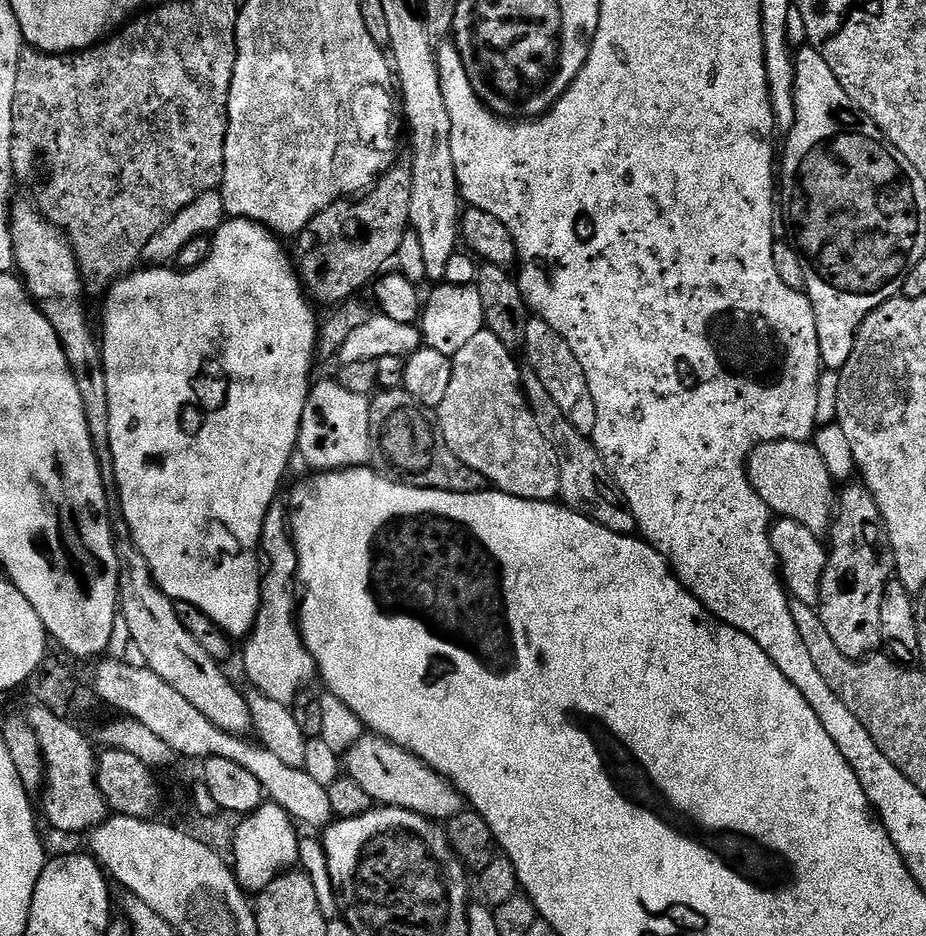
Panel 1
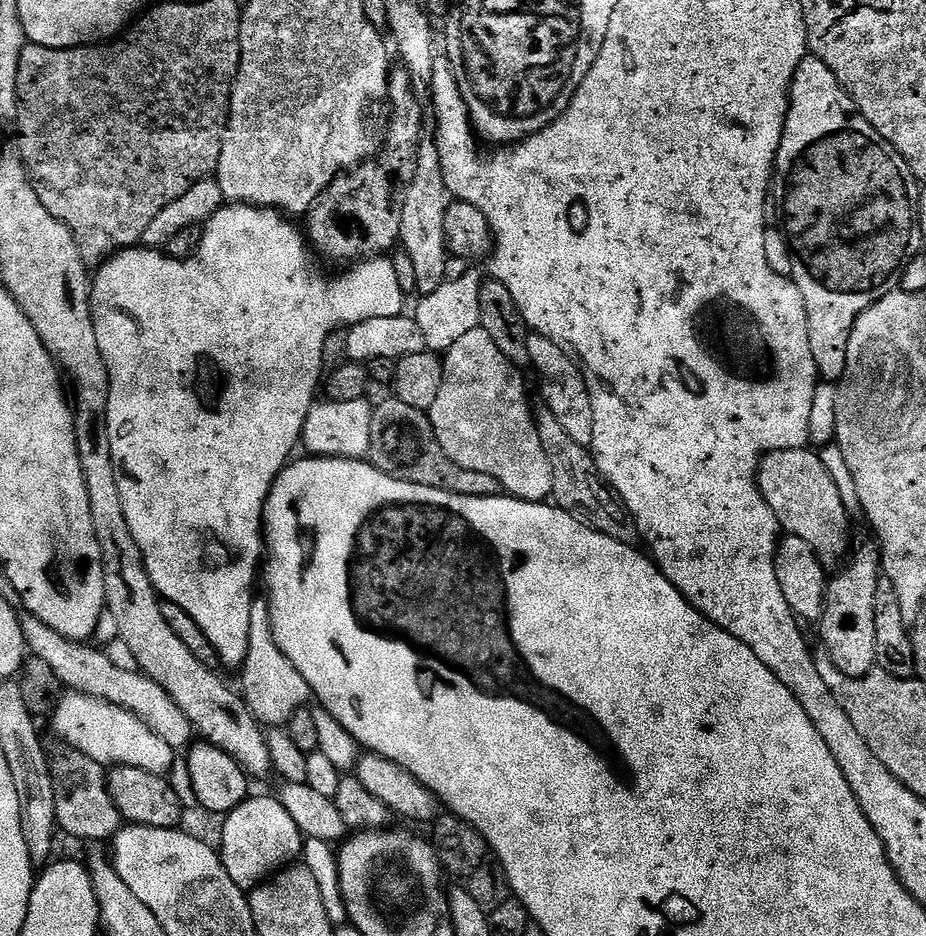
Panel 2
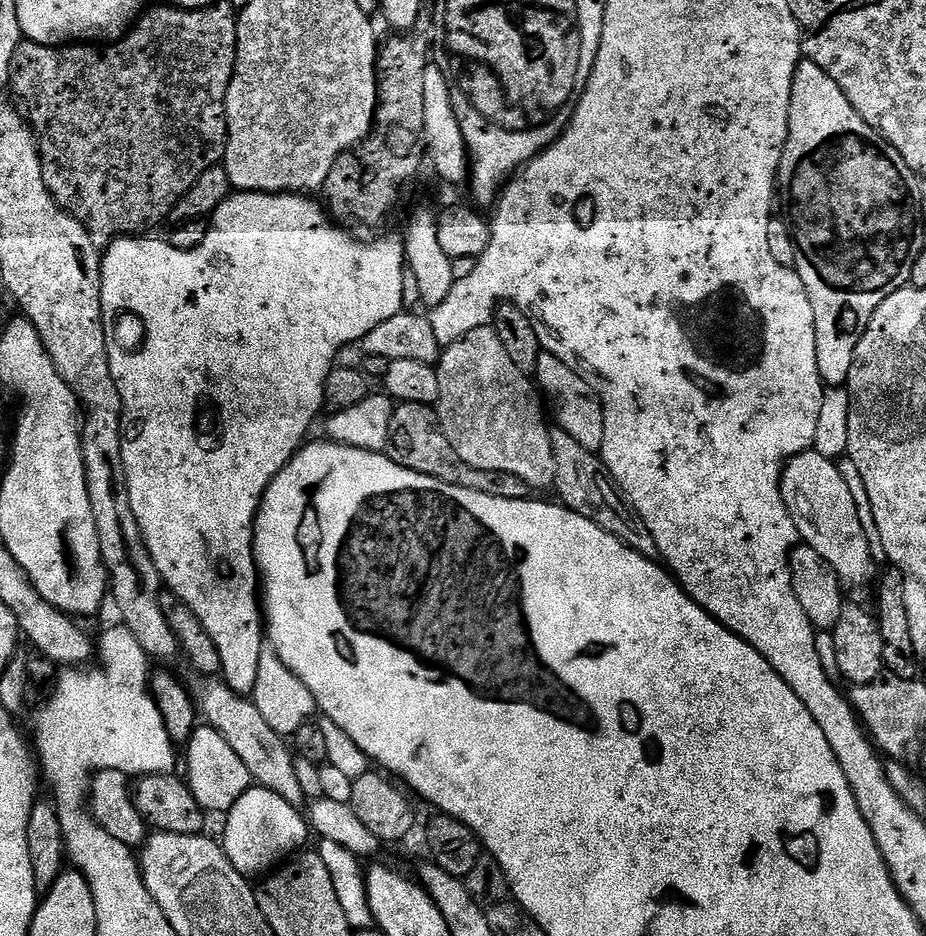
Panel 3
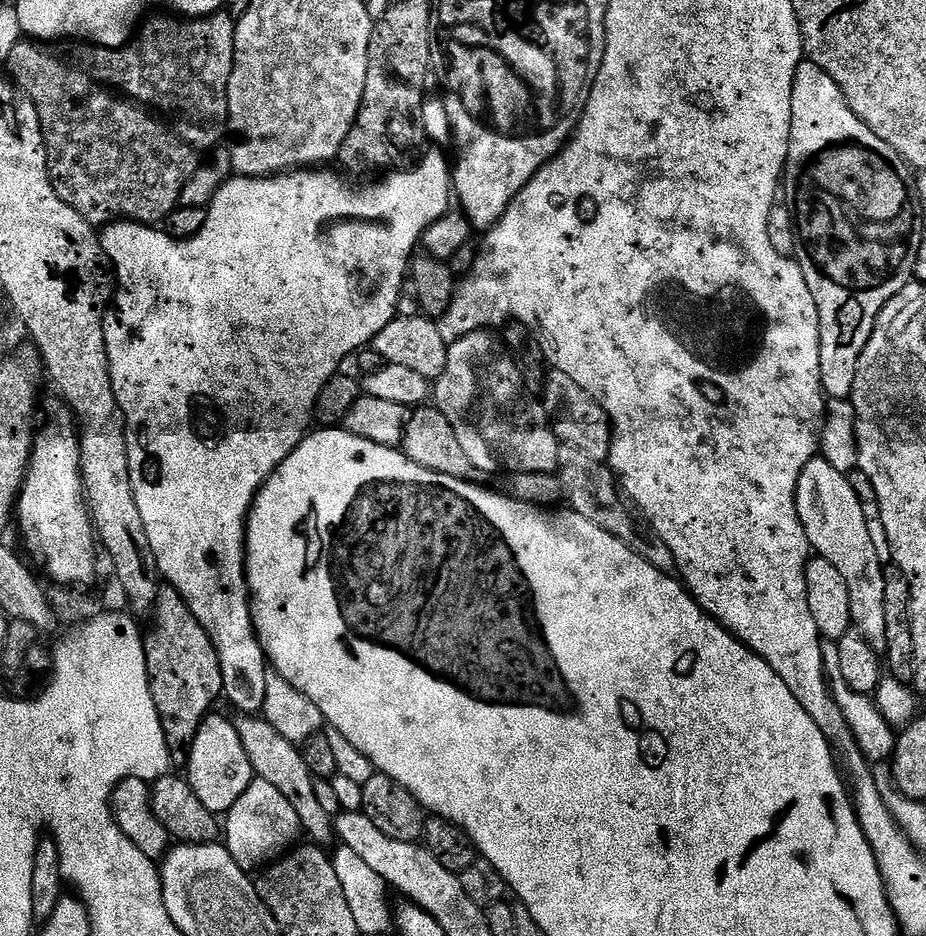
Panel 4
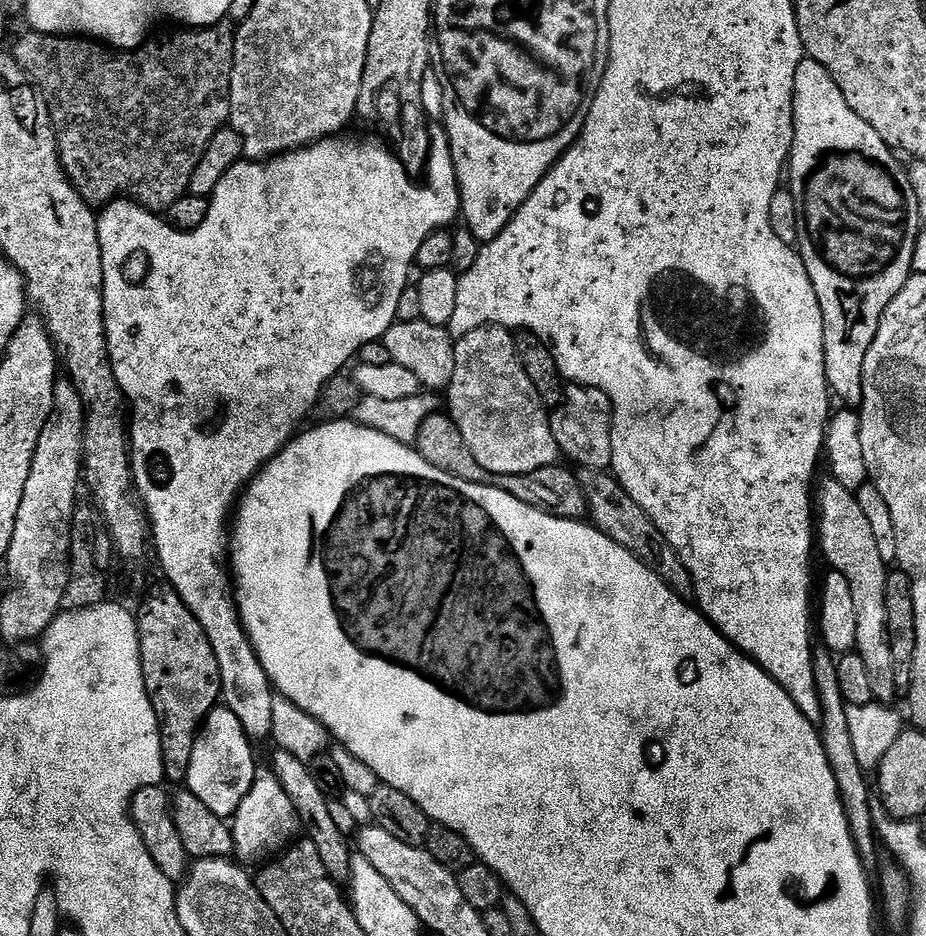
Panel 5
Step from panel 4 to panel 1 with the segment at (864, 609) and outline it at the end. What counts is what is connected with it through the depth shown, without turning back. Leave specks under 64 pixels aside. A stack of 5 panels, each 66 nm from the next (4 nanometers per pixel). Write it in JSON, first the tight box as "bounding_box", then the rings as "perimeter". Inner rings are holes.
{"bounding_box":[748,440,834,534],"perimeter":[[[775,440],[759,444],[748,455],[748,481],[754,486],[758,498],[766,502],[766,506],[777,517],[800,522],[806,530],[817,534],[824,534],[832,527],[834,519],[834,479],[826,468],[815,445],[806,440]]]}

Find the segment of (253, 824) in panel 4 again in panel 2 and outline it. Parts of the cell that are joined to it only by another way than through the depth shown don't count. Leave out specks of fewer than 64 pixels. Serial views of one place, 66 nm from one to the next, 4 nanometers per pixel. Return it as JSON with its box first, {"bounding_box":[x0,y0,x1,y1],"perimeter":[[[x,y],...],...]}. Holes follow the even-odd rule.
{"bounding_box":[222,795,306,889],"perimeter":[[[249,795],[234,811],[227,813],[225,820],[228,821],[224,824],[222,859],[230,878],[234,878],[238,887],[254,889],[275,876],[278,870],[301,859],[306,837],[300,831],[298,822],[290,816],[290,810],[286,810],[275,795]]]}

